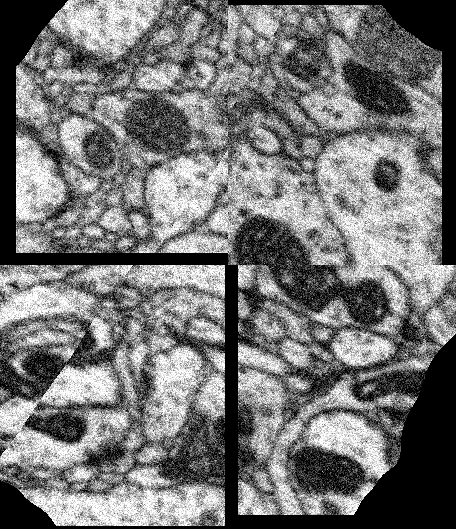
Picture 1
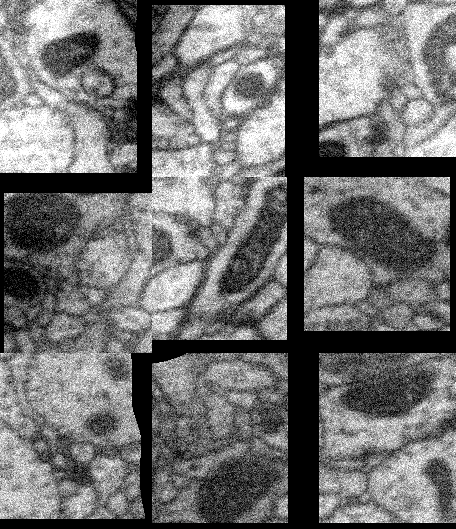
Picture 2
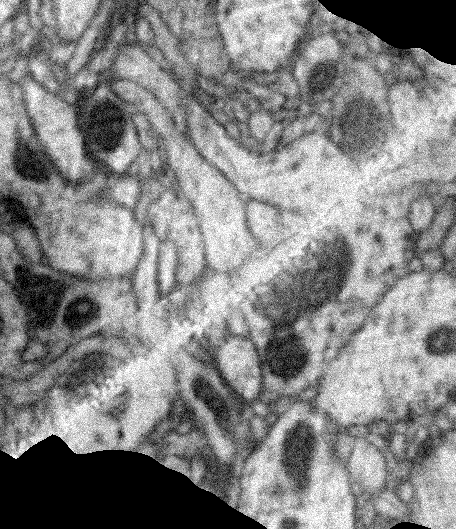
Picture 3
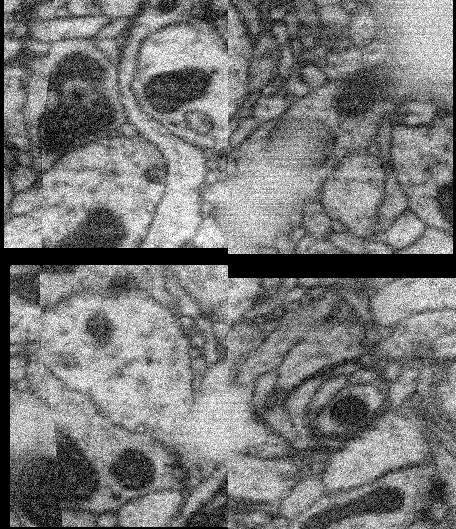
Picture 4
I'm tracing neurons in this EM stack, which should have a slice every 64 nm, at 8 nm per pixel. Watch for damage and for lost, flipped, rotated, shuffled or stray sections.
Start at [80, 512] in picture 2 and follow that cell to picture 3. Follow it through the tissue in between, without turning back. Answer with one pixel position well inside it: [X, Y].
[366, 465]

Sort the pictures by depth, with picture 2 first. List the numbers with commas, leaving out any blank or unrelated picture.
2, 4, 1, 3

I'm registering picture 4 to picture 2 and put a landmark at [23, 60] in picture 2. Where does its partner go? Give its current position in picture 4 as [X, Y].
[128, 88]

